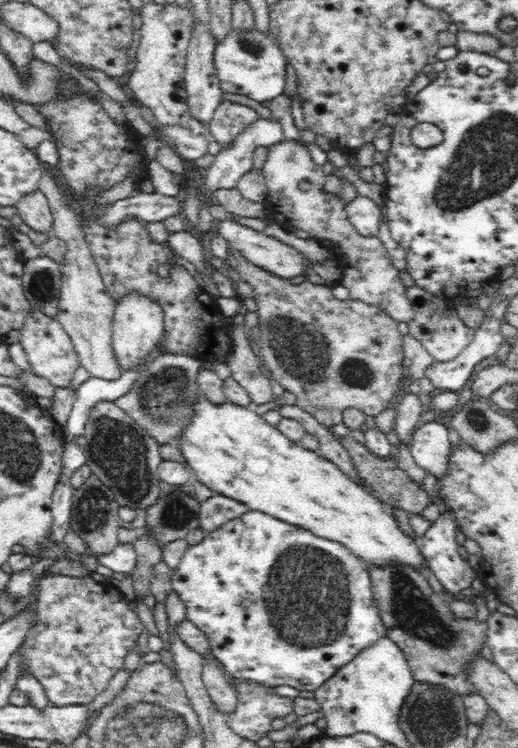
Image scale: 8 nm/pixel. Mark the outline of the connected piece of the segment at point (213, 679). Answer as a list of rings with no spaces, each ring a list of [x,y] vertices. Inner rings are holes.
[[[216,660],[204,661],[201,677],[214,707],[220,713],[229,716],[239,701],[238,693],[230,680],[231,677],[224,672]]]

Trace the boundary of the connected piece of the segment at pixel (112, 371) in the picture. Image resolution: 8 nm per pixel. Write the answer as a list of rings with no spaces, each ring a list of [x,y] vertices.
[[[42,168],[42,176],[37,190],[44,193],[53,218],[52,236],[64,241],[66,252],[64,264],[61,264],[62,288],[58,301],[56,320],[72,340],[75,351],[78,353],[81,366],[84,366],[91,376],[112,380],[120,376],[120,366],[111,343],[112,318],[116,300],[105,289],[100,271],[90,256],[87,247],[84,228],[81,219],[68,204],[66,195],[54,180],[50,172]]]

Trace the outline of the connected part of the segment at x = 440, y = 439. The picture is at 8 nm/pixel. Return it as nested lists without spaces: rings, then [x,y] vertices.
[[[431,421],[414,430],[410,449],[416,465],[438,478],[446,473],[450,446],[447,426]]]

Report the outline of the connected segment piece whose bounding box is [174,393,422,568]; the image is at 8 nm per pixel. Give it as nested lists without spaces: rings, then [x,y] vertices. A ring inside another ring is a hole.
[[[203,393],[192,404],[192,415],[174,444],[184,455],[185,464],[196,473],[197,481],[212,491],[227,498],[246,504],[249,510],[259,511],[275,519],[283,520],[322,539],[334,540],[342,544],[354,556],[362,558],[367,564],[407,564],[422,568],[420,547],[402,533],[396,519],[384,512],[382,502],[368,494],[366,488],[358,486],[344,475],[338,466],[324,459],[316,451],[306,450],[299,443],[292,442],[280,432],[276,425],[268,424],[263,415],[256,413],[255,407],[240,406],[229,400],[222,404],[210,402]]]

